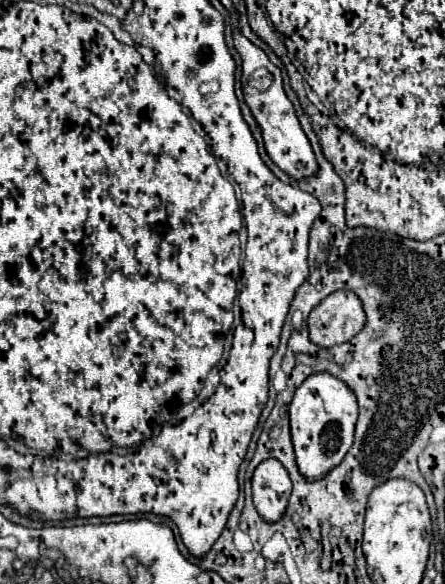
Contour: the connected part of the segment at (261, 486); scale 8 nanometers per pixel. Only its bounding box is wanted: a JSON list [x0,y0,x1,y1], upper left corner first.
[252,458,292,522]

